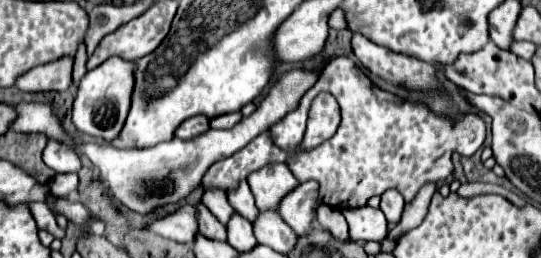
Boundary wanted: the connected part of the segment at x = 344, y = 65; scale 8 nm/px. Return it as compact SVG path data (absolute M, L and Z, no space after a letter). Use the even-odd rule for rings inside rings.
M338 56L334 58L334 64L328 64L320 80L302 96L298 108L290 112L286 118L270 126L272 140L284 150L286 154L292 154L288 158L286 166L292 170L294 178L298 182L304 180L316 180L320 184L320 194L316 200L314 210L320 204L326 204L336 210L344 208L362 208L372 196L382 196L386 190L396 188L406 202L410 202L418 188L424 182L444 182L452 174L452 154L458 152L462 156L472 156L484 142L486 136L486 126L484 120L478 114L456 114L456 116L438 116L434 114L424 102L410 102L410 100L400 100L394 94L378 88L348 56ZM318 92L330 92L336 102L340 104L340 124L336 134L322 142L320 146L312 150L300 150L300 142L304 138L304 126L306 126L306 114L310 108L310 102L318 96Z

